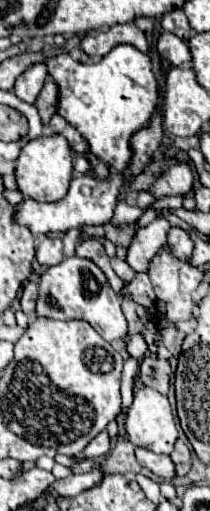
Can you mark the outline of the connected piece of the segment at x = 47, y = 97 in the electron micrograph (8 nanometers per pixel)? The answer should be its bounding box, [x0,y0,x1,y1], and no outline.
[36,77,58,125]

